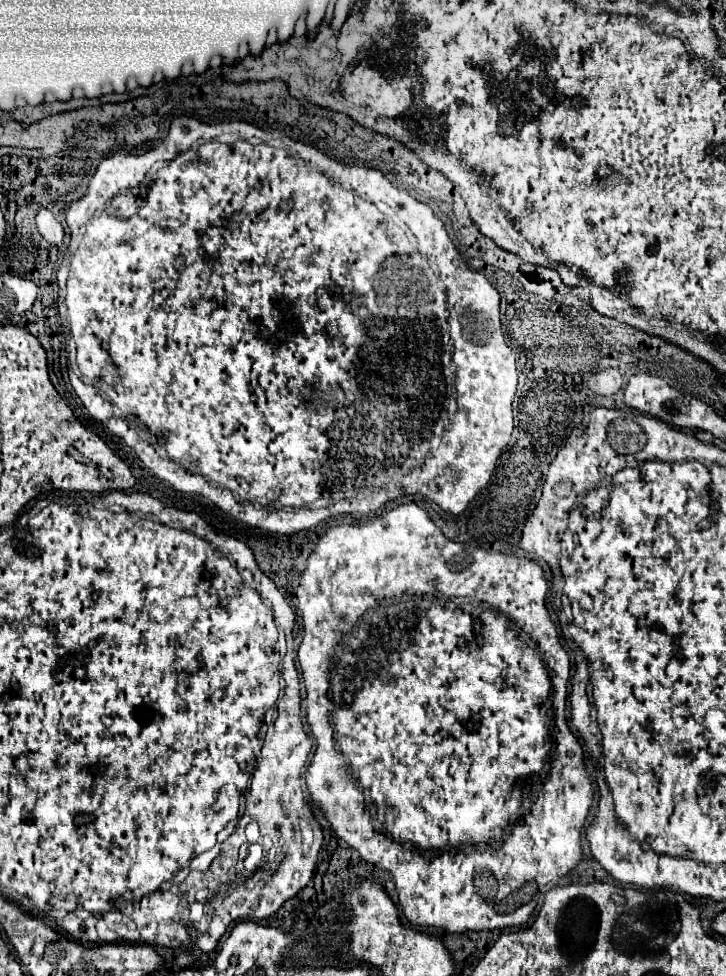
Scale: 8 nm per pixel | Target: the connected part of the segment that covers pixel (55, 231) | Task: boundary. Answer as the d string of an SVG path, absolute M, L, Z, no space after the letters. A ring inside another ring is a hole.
M42 207L38 213L36 213L36 225L38 225L38 231L44 239L48 239L50 243L54 245L60 245L62 239L64 239L64 229L62 225L56 221L56 217L52 215L50 209Z

